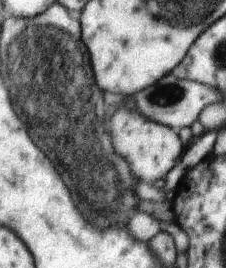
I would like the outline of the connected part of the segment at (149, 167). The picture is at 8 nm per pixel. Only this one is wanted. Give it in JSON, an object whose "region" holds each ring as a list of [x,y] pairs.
{"region":[[[129,98],[123,108],[119,108],[112,118],[113,142],[118,154],[131,165],[136,180],[153,184],[165,181],[166,176],[178,166],[184,158],[186,146],[180,134],[173,127],[153,122],[136,113],[136,104]]]}

